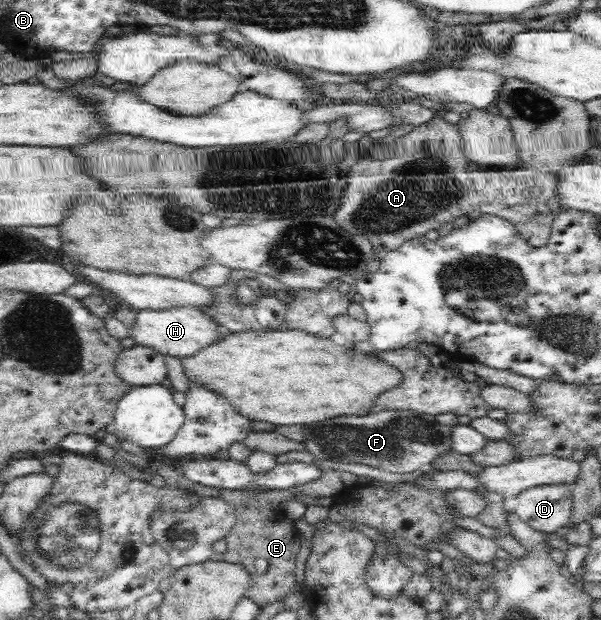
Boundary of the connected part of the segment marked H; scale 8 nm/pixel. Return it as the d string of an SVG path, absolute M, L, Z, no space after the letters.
M194 307L139 310L135 314L134 323L127 329L128 337L132 338L135 345L147 346L164 357L176 356L176 358L194 355L201 348L215 343L216 339L226 336L226 332L223 332L210 316Z

